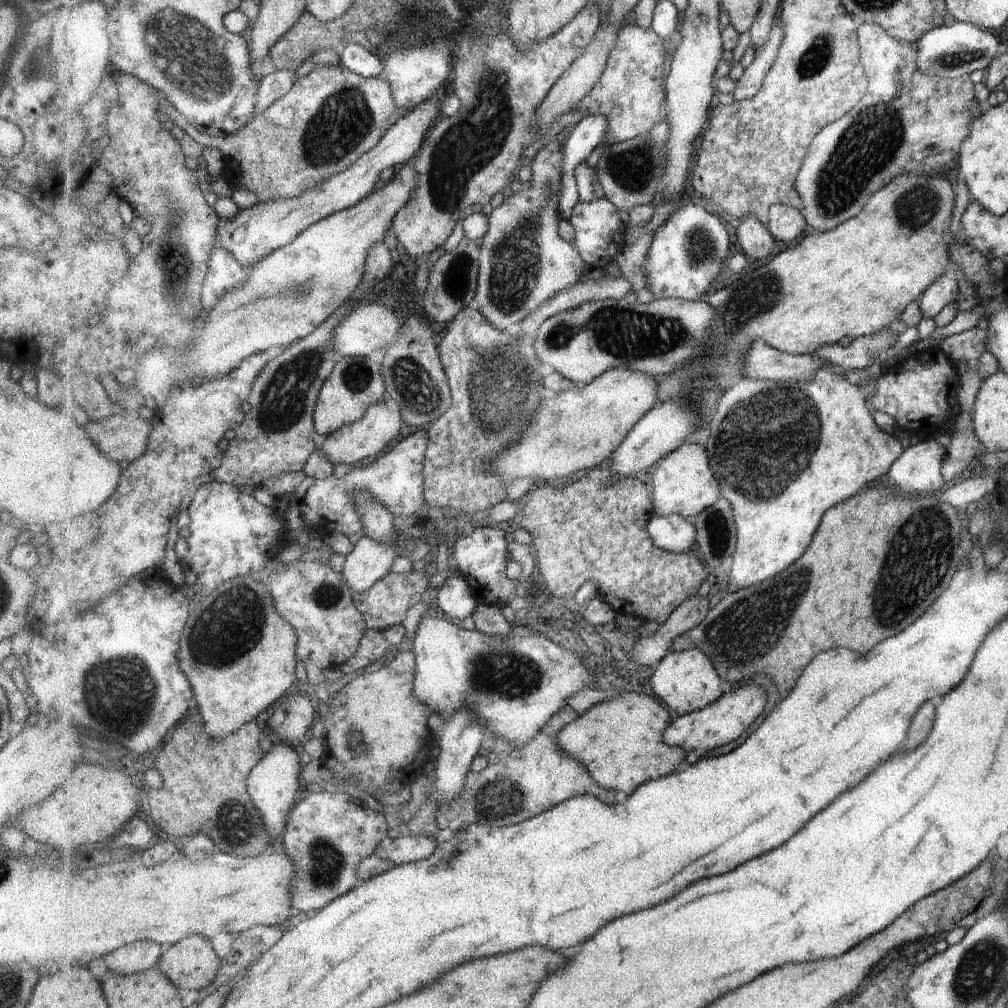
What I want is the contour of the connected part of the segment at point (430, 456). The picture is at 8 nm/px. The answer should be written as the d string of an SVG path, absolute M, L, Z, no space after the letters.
M475 305L464 308L453 320L451 320L451 322L446 322L446 333L441 341L439 341L439 350L445 372L447 372L449 377L449 384L452 392L452 405L444 415L441 415L432 423L432 426L428 431L430 441L424 462L424 495L426 502L432 507L461 511L475 516L477 512L489 512L494 506L497 506L499 503L502 503L509 498L509 494L507 494L507 486L509 484L506 485L506 482L497 473L492 471L494 468L494 459L518 442L517 438L519 438L519 434L525 432L525 428L528 428L529 423L532 422L533 411L541 402L542 397L541 392L533 390L533 382L542 382L542 380L517 378L517 376L535 376L536 372L535 369L532 370L532 364L517 352L516 347L521 345L521 342L523 342L523 340L521 337L517 336L517 332L512 333L512 331L509 330L503 332L501 329L498 329Z

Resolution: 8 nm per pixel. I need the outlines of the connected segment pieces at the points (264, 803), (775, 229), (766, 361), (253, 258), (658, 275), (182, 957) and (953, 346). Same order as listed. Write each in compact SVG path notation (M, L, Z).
M274 739L269 752L247 777L248 791L262 812L264 823L270 832L270 837L274 840L272 844L277 844L276 849L282 849L289 814L304 791L305 784L301 778L303 763L299 749L294 749L285 741Z
M774 204L769 211L768 229L779 241L799 242L810 231L803 212L786 204Z
M756 340L750 348L749 360L745 360L745 376L751 379L765 379L770 381L788 381L791 379L811 380L814 372L823 365L831 365L832 369L851 379L851 375L844 372L840 366L835 366L811 353L806 355L792 355L773 348L763 340Z
M429 97L421 102L413 110L409 111L405 116L401 117L386 133L381 142L368 153L365 153L348 171L335 175L327 182L324 182L319 187L315 187L311 191L307 191L298 199L286 198L278 201L269 201L266 203L257 202L248 209L241 209L235 218L228 219L220 217L219 226L219 246L225 251L231 253L237 262L248 272L256 266L260 260L269 256L281 247L291 244L305 229L308 229L312 224L319 222L325 217L331 216L343 209L355 206L360 200L369 196L381 184L381 173L383 170L394 167L398 168L404 164L411 163L413 158L424 147L428 132L432 130L434 123L441 120L442 106L437 97Z
M704 203L689 204L674 211L657 230L657 236L649 247L648 255L645 257L641 270L646 276L648 289L656 295L657 299L685 299L688 301L699 301L713 286L713 280L719 276L731 248L729 232L723 226L723 222L717 218L718 212L709 208Z
M193 935L184 938L173 946L163 946L163 956L158 966L179 989L187 989L189 991L198 991L207 988L209 984L213 984L213 980L218 977L222 965L222 958L213 948L212 942L206 936Z
M977 324L962 333L949 335L938 344L938 350L949 360L962 359L972 364L986 351L986 326Z

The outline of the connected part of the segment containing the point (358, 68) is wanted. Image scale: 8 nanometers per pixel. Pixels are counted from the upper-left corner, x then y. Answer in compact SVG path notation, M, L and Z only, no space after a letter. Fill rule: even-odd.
M352 40L349 44L341 47L338 52L340 64L345 65L349 70L364 76L365 78L385 78L384 64L381 57L371 54L359 43Z

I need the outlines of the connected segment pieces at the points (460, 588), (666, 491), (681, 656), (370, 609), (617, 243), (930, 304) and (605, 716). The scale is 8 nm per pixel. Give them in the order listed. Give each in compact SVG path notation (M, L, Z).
M459 569L451 573L445 580L438 591L436 602L445 615L459 618L459 620L463 620L467 616L471 617L478 605L472 588Z
M684 443L657 463L650 485L654 512L657 515L680 514L690 519L711 508L721 497L720 482L709 464L707 450L699 444Z
M701 649L673 651L662 661L651 677L653 691L679 715L703 710L717 702L723 695L723 679L717 672L713 661Z
M406 571L404 573L389 573L382 578L373 588L365 593L354 593L354 603L364 613L365 622L368 628L377 628L385 631L393 624L401 624L409 612L409 608L415 604L423 592L431 587L431 580L422 571Z
M607 198L590 203L584 203L581 200L569 220L576 230L575 245L584 257L584 262L593 268L605 269L626 247L625 234L627 234L628 224L619 218L617 212L616 205Z
M952 273L936 278L918 298L919 316L933 318L946 304L957 300L957 285Z
M623 690L611 702L597 703L577 720L570 722L560 732L558 745L564 753L584 764L597 784L604 789L633 794L641 784L673 774L679 768L679 764L685 760L685 750L671 746L664 739L665 732L671 726L671 720L669 712L655 698L637 692L627 692L627 694L621 692Z

